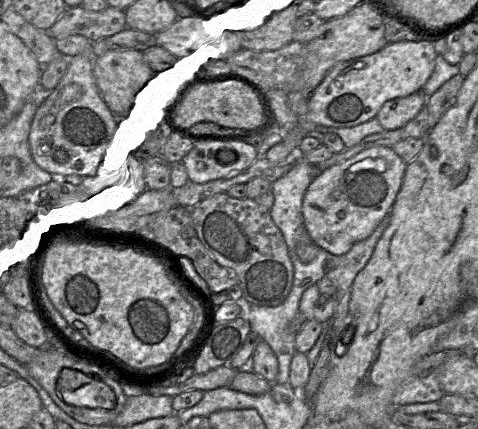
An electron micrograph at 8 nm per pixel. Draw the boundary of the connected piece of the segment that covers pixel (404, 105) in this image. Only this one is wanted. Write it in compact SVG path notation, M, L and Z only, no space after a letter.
M422 90L407 97L385 102L375 117L387 131L403 128L426 105L427 96Z

